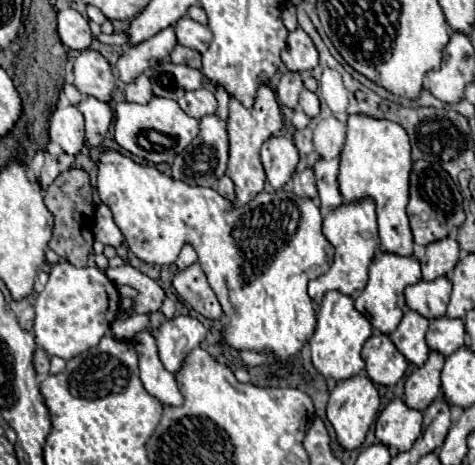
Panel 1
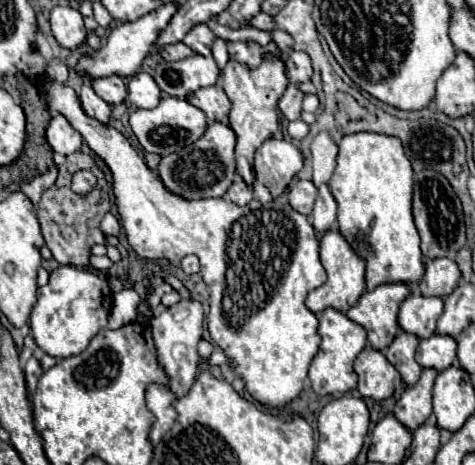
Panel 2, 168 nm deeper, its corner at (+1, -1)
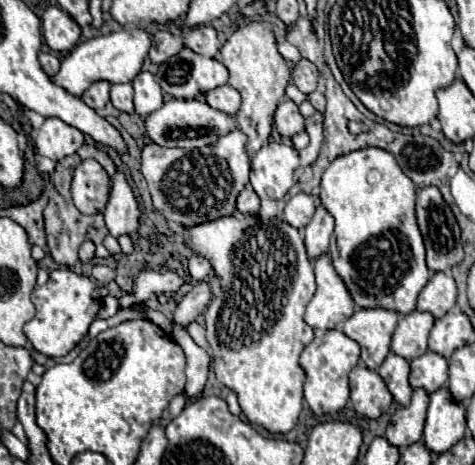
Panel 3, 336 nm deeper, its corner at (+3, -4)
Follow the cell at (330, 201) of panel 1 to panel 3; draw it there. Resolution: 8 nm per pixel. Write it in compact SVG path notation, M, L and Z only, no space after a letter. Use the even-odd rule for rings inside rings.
M319 206L313 220L303 230L303 240L305 240L309 260L315 260L317 256L327 254L331 234L333 234L333 218L325 212L323 206Z

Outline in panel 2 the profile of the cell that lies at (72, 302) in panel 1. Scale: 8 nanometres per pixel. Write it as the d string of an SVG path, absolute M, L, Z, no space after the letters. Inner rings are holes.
M61 265L51 271L49 283L37 289L37 303L29 319L33 339L47 355L55 359L79 355L83 349L87 349L89 341L107 327L111 305L113 293L105 277L71 265Z

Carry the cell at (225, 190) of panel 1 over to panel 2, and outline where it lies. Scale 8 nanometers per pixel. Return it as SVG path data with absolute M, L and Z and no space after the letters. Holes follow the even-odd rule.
M237 175L235 177L235 181L233 181L233 185L231 185L231 189L227 191L227 197L233 201L233 203L237 203L237 205L247 205L251 199L253 199L253 191L249 191L249 187L243 183L243 179Z

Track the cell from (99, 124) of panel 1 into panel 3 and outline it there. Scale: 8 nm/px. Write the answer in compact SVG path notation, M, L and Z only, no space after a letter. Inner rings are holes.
M99 80L97 84L91 84L91 86L83 92L81 100L83 100L89 108L99 110L99 108L103 108L103 106L109 102L109 92L111 92L111 84L109 84L107 80Z

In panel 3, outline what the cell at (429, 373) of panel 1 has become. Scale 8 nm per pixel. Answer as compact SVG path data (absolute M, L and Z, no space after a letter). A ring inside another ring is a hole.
M415 390L411 396L411 404L407 408L399 408L387 426L385 438L395 448L405 448L409 444L421 442L425 412L429 404L429 394L425 390Z

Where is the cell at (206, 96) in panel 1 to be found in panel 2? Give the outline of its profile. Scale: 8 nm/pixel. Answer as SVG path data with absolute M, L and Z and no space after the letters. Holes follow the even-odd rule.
M213 85L213 87L205 87L205 89L197 89L191 97L189 97L189 103L195 105L197 109L201 109L209 123L213 121L221 121L229 109L231 109L231 103L225 95L225 91L219 87L219 85Z

